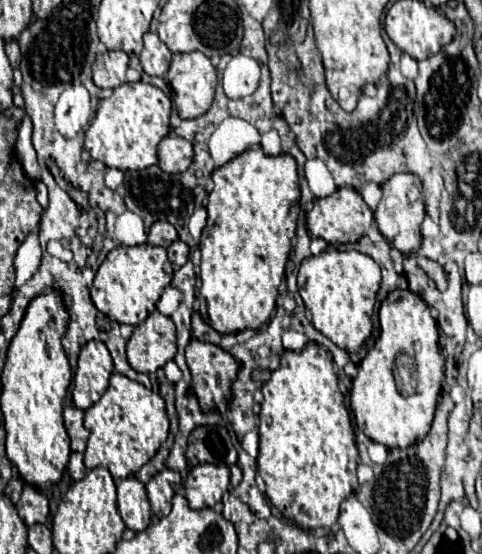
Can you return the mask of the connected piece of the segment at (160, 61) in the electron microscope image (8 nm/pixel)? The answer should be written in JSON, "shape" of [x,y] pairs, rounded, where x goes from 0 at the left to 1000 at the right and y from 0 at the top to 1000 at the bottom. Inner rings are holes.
{"shape":[[[303,60],[299,63],[299,88],[290,96],[290,114],[295,125],[311,135],[311,139],[340,139],[349,132],[353,121],[353,106],[357,96],[353,88],[332,74],[332,67],[324,60]]]}

